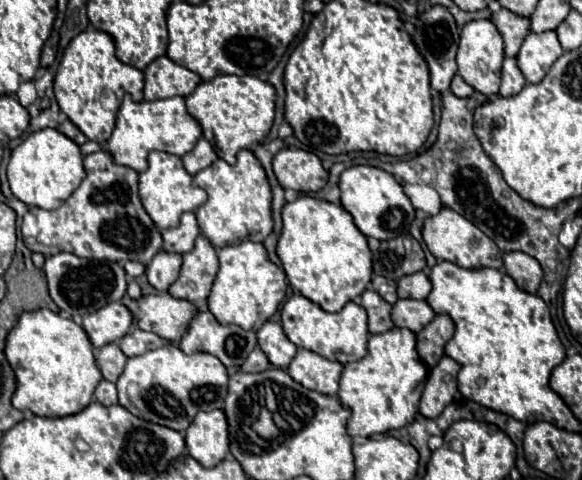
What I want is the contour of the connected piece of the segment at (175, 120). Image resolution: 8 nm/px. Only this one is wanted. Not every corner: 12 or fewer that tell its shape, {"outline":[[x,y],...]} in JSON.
{"outline":[[125,96],[103,150],[143,172],[147,154],[185,156],[201,136],[181,96]]}

